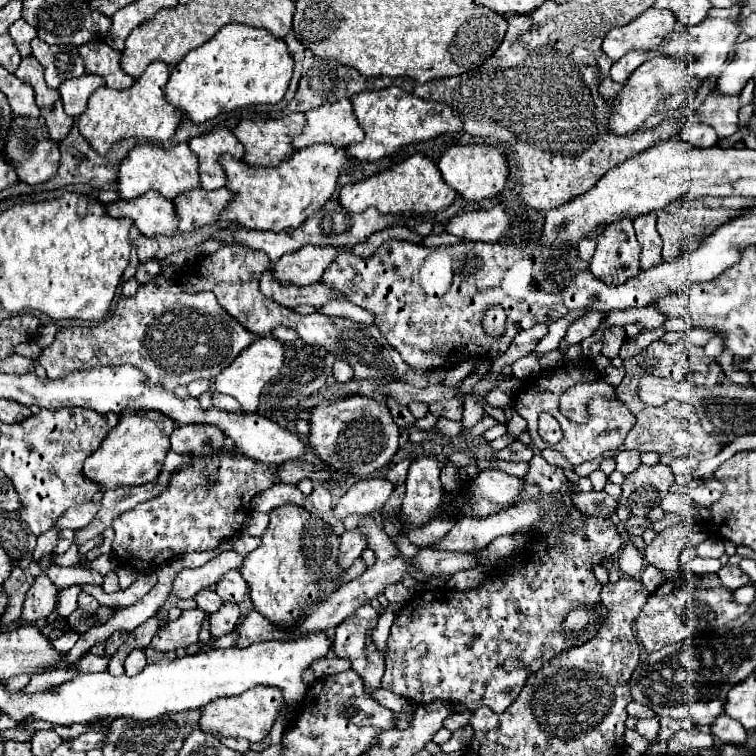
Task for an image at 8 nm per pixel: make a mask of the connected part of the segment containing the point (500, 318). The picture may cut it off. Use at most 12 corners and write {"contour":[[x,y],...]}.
{"contour":[[490,307],[484,317],[488,335],[502,335],[506,313]]}

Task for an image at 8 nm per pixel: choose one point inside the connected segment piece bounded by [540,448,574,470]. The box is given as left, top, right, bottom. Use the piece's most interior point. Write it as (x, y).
(553, 457)

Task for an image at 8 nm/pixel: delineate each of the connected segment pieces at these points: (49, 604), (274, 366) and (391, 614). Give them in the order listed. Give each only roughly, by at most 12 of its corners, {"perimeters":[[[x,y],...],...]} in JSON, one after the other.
{"perimeters":[[[52,555],[38,565],[40,575],[26,593],[22,619],[46,619],[56,605],[56,585],[46,571]],[[258,337],[218,377],[246,413],[274,379],[286,345]],[[389,604],[372,631],[377,648],[386,656],[386,640],[402,604]]]}

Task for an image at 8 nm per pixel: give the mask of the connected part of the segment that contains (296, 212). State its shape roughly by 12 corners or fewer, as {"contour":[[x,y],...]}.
{"contour":[[344,147],[278,167],[222,157],[236,193],[222,221],[300,227],[352,167]]}

